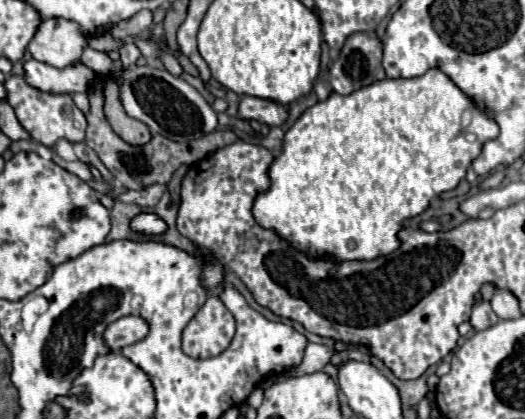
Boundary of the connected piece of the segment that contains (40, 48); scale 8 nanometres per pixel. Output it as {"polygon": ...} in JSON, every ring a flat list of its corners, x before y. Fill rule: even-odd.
{"polygon":[[41,19,27,49,33,59,63,69,81,59,83,47,89,45,89,39,91,37,83,35,79,25,69,19]]}

